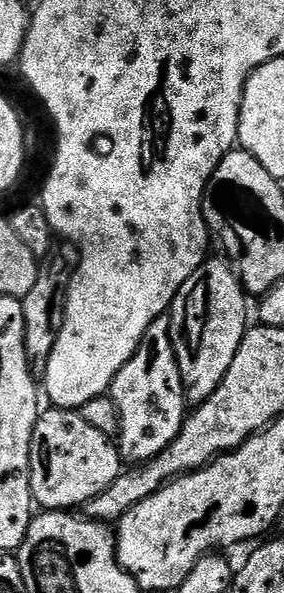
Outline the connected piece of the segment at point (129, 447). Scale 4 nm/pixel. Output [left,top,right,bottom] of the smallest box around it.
[111,316,187,467]

